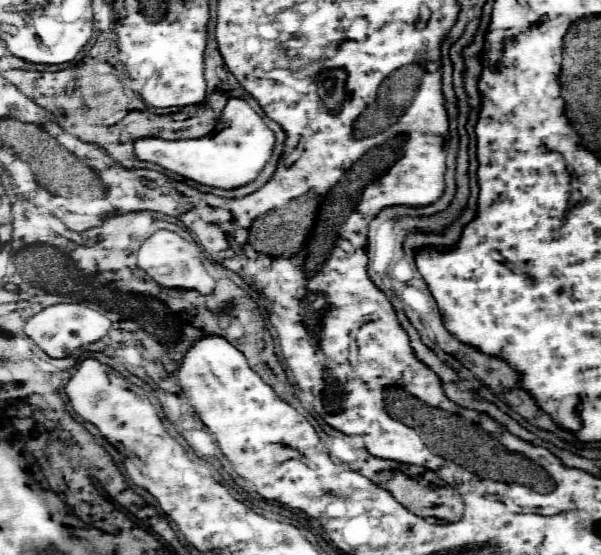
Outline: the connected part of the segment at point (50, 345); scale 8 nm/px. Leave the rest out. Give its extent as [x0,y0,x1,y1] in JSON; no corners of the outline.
[24,304,112,358]

